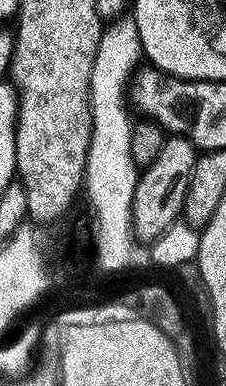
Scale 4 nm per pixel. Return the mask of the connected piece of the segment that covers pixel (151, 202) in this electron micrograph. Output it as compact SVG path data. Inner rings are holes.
M180 136L166 137L162 151L156 157L155 162L140 171L133 197L133 233L145 244L152 244L173 222L182 217L181 209L187 196L187 184L191 184L191 172L197 163L198 149L187 138Z

